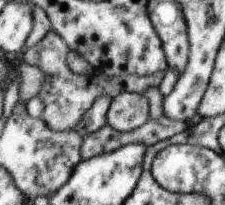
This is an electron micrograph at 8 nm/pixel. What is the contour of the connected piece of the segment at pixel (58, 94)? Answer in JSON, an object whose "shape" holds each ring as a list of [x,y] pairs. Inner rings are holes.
{"shape":[[[49,31],[42,42],[26,49],[22,54],[22,61],[26,66],[37,67],[44,74],[44,81],[37,95],[43,103],[41,119],[48,129],[56,131],[68,131],[78,127],[94,100],[101,95],[112,98],[121,93],[138,94],[148,87],[158,87],[166,71],[142,77],[128,75],[124,78],[109,77],[108,80],[100,80],[100,78],[94,78],[94,72],[89,75],[76,75],[68,72],[68,66],[64,62],[64,56],[68,52],[67,45],[53,31]]]}

